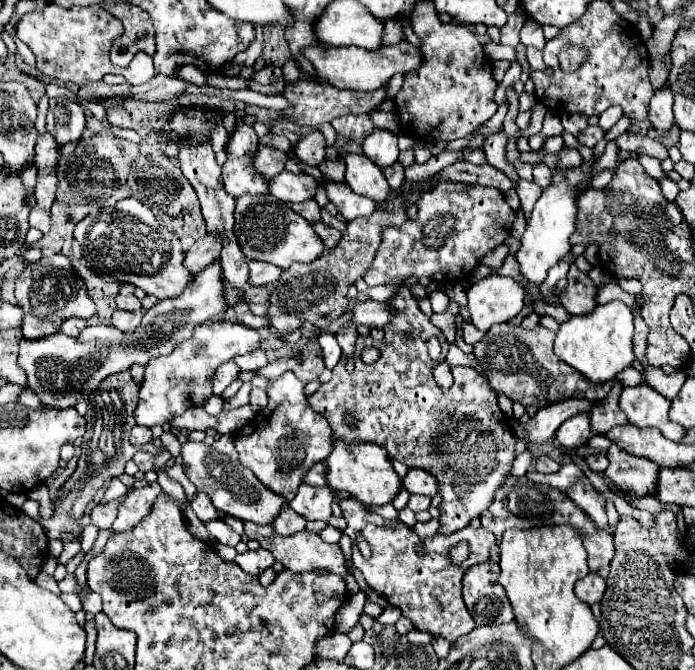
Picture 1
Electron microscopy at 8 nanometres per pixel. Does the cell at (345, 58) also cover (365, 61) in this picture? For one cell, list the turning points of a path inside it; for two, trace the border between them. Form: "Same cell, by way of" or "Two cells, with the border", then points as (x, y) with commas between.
Same cell, by way of (355, 57)

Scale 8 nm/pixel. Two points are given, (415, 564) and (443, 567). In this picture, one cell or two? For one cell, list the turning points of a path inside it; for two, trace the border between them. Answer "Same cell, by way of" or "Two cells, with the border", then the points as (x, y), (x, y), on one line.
Same cell, by way of (429, 564)

